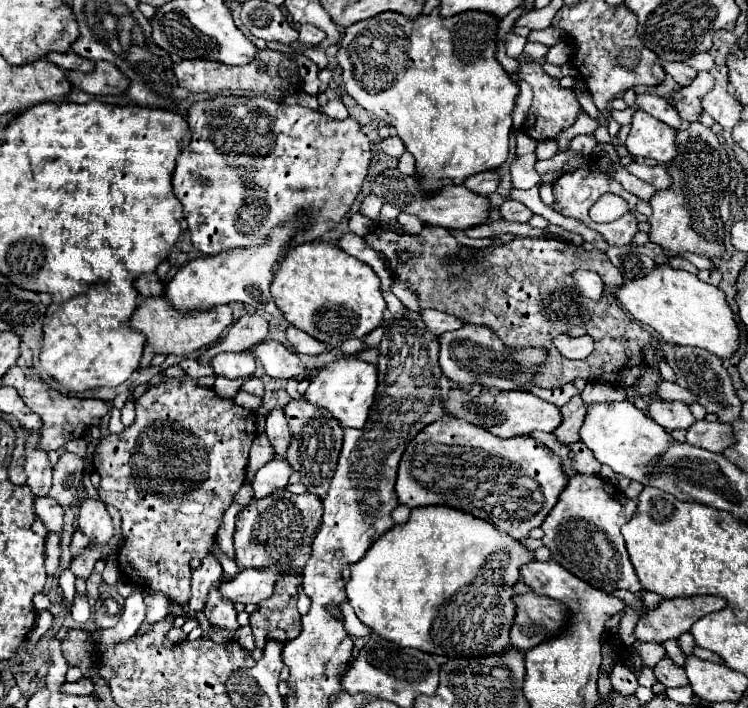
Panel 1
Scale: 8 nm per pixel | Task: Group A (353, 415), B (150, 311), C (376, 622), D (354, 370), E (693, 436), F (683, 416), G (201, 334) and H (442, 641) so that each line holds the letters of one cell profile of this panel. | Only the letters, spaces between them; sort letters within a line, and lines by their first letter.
A D
B G
C H
E
F

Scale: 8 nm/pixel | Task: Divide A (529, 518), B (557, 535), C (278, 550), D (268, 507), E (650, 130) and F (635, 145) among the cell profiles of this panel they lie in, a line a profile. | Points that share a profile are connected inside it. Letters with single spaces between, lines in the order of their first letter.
A
B
C D
E F

